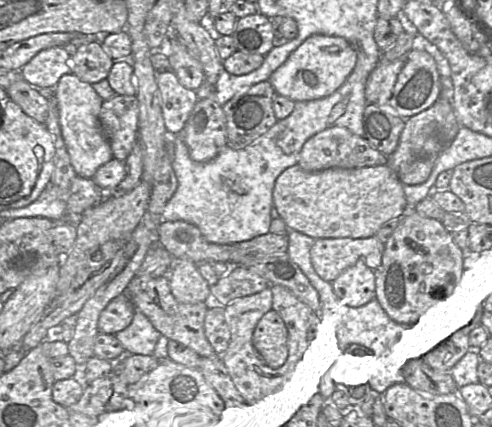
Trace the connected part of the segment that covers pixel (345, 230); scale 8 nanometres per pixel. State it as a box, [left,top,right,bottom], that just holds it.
[273,165,411,244]

